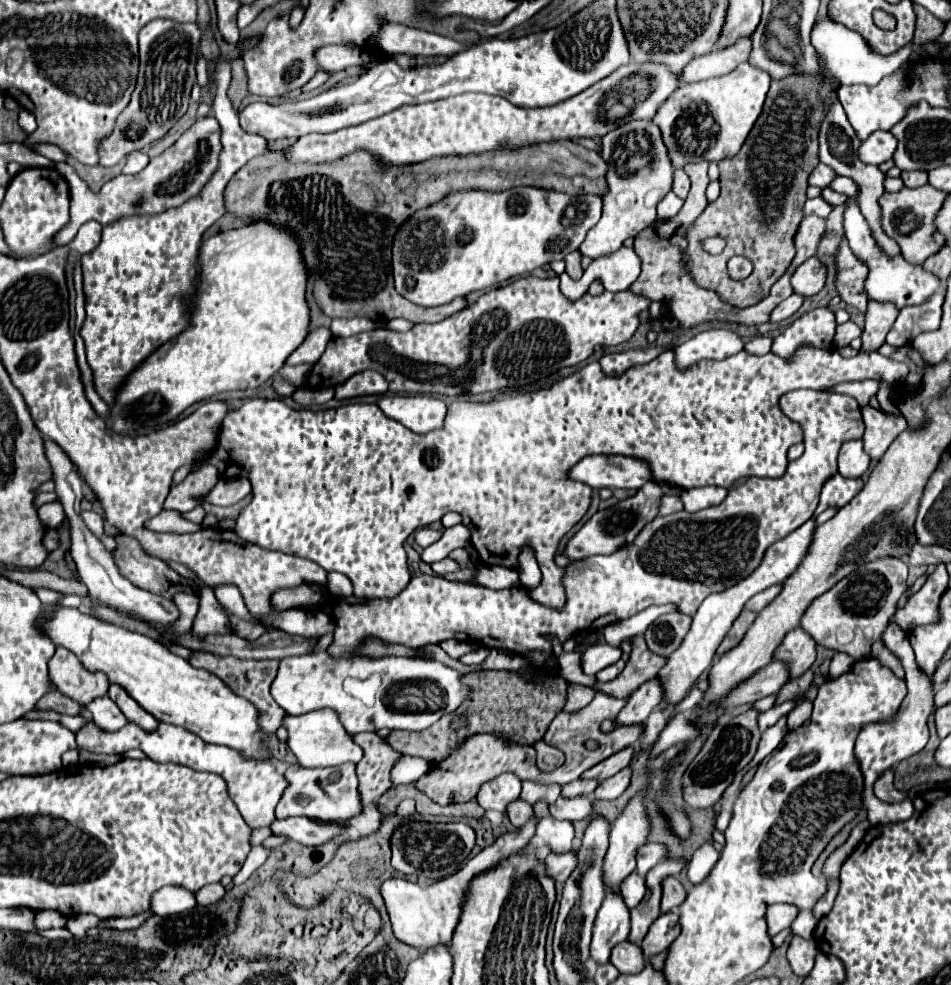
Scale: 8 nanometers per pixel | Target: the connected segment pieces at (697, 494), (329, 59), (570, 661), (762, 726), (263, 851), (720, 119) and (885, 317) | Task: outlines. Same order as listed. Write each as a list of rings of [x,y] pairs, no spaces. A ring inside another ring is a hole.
[[[705,486],[705,488],[683,490],[680,496],[684,510],[695,512],[695,510],[703,510],[703,508],[721,504],[727,496],[727,490],[719,488],[719,486]]]
[[[323,46],[315,52],[315,62],[319,70],[333,74],[337,70],[349,68],[349,66],[365,66],[369,60],[361,56],[361,48],[349,48],[349,46]]]
[[[548,636],[552,642],[552,652],[558,658],[560,675],[568,682],[593,687],[597,683],[595,676],[586,675],[581,667],[581,652],[565,652],[555,637]]]
[[[783,702],[783,704],[777,704],[777,706],[773,706],[771,710],[763,712],[763,714],[759,716],[759,730],[763,732],[763,730],[767,730],[769,726],[773,726],[783,714],[789,714],[789,712],[793,710],[793,706],[795,706],[795,702]]]
[[[257,844],[257,846],[253,848],[253,854],[247,858],[247,862],[243,864],[243,868],[239,870],[239,874],[233,878],[233,884],[235,884],[235,886],[243,884],[243,882],[267,860],[267,856],[269,856],[269,848],[265,848],[263,844]]]
[[[745,62],[725,76],[697,84],[681,84],[659,106],[653,118],[653,124],[657,124],[663,134],[663,144],[667,146],[673,168],[733,158],[741,150],[741,144],[761,114],[769,82],[771,78],[767,72]]]
[[[869,300],[865,312],[865,330],[861,334],[865,350],[877,350],[885,342],[893,320],[897,318],[897,308],[893,302]]]

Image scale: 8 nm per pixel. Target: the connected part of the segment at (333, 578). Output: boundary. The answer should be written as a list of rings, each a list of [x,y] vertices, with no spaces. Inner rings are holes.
[[[331,572],[329,574],[329,590],[335,596],[351,596],[353,594],[353,586],[351,586],[349,578],[339,574],[339,572]]]

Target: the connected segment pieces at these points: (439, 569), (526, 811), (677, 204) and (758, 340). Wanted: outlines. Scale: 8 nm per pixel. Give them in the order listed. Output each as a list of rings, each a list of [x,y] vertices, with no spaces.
[[[443,558],[443,560],[439,560],[439,562],[433,562],[431,564],[431,568],[433,568],[433,572],[435,574],[439,574],[439,576],[445,576],[447,572],[457,572],[457,562],[453,560],[453,558]]]
[[[515,800],[515,804],[509,804],[507,808],[507,816],[515,828],[521,828],[525,822],[529,822],[535,816],[535,812],[527,802]]]
[[[667,192],[665,198],[657,205],[658,219],[668,220],[669,218],[673,218],[673,216],[677,216],[677,212],[681,210],[681,206],[683,206],[683,200],[677,194]]]
[[[759,336],[746,343],[744,349],[749,354],[762,356],[770,352],[772,342],[772,338]]]

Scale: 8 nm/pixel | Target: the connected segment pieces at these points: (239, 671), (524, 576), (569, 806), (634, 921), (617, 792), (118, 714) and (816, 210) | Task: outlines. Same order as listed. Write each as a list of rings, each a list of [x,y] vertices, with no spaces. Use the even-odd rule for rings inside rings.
[[[195,652],[191,656],[191,666],[195,668],[203,668],[207,672],[213,672],[215,676],[219,676],[225,684],[229,684],[229,688],[237,694],[243,696],[245,700],[249,700],[253,706],[257,706],[259,710],[259,726],[263,732],[271,734],[281,726],[281,720],[285,716],[283,708],[277,708],[277,702],[273,700],[273,696],[269,694],[269,686],[277,674],[277,666],[279,660],[237,660],[233,656],[217,656],[217,654],[209,654],[209,652]]]
[[[523,546],[521,552],[519,552],[519,558],[517,558],[517,574],[519,574],[519,582],[527,588],[535,588],[539,582],[541,582],[541,572],[539,572],[539,566],[537,566],[537,560],[535,560],[535,552],[533,548],[527,548]]]
[[[577,796],[577,798],[557,798],[557,802],[549,808],[549,814],[557,820],[581,820],[593,814],[591,796]]]
[[[675,858],[675,860],[665,860],[649,870],[649,874],[645,878],[645,882],[647,882],[645,900],[641,900],[641,904],[637,904],[637,908],[631,910],[631,932],[629,932],[631,942],[641,944],[649,926],[659,918],[659,914],[661,914],[659,900],[661,900],[663,878],[669,874],[675,874],[675,872],[679,874],[687,864],[689,864],[689,860]]]
[[[623,768],[621,772],[617,772],[615,776],[603,780],[597,788],[595,788],[595,798],[597,800],[615,800],[617,796],[621,796],[625,792],[625,788],[629,786],[629,778],[631,778],[631,770]]]
[[[109,696],[97,698],[85,708],[91,714],[93,722],[103,730],[119,730],[119,728],[123,728],[127,724],[127,718],[123,716],[119,706]]]
[[[813,198],[813,200],[807,200],[807,202],[805,202],[805,206],[803,206],[803,216],[815,214],[815,216],[825,218],[829,212],[831,212],[831,206],[829,206],[823,198]]]

